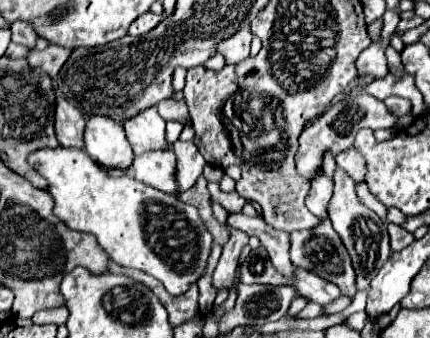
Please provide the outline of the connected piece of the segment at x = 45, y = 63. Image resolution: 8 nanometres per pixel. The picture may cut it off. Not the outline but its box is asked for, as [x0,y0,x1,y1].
[27,44,71,78]

